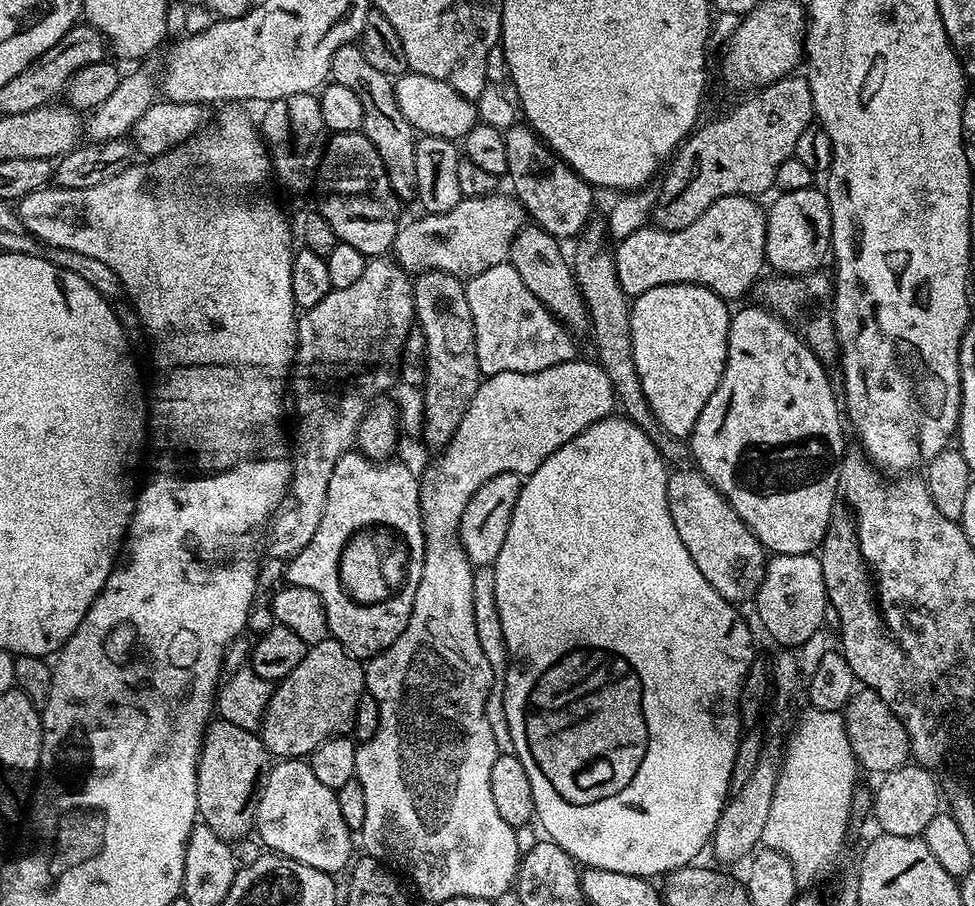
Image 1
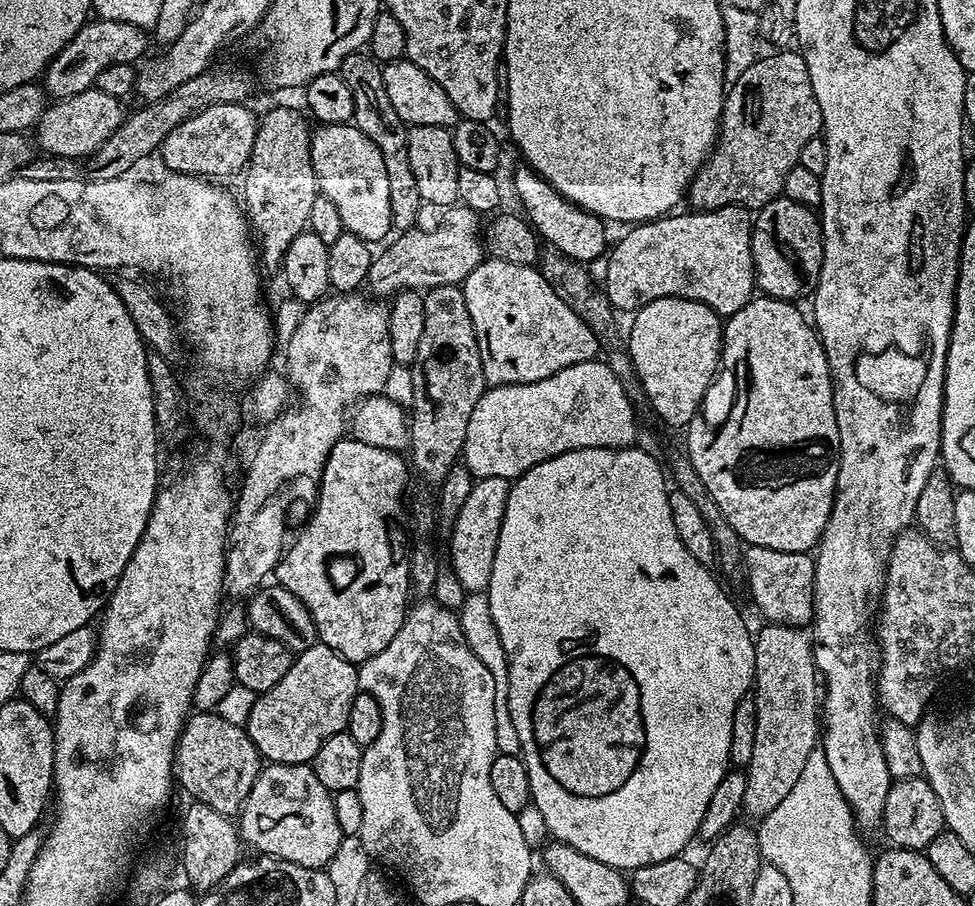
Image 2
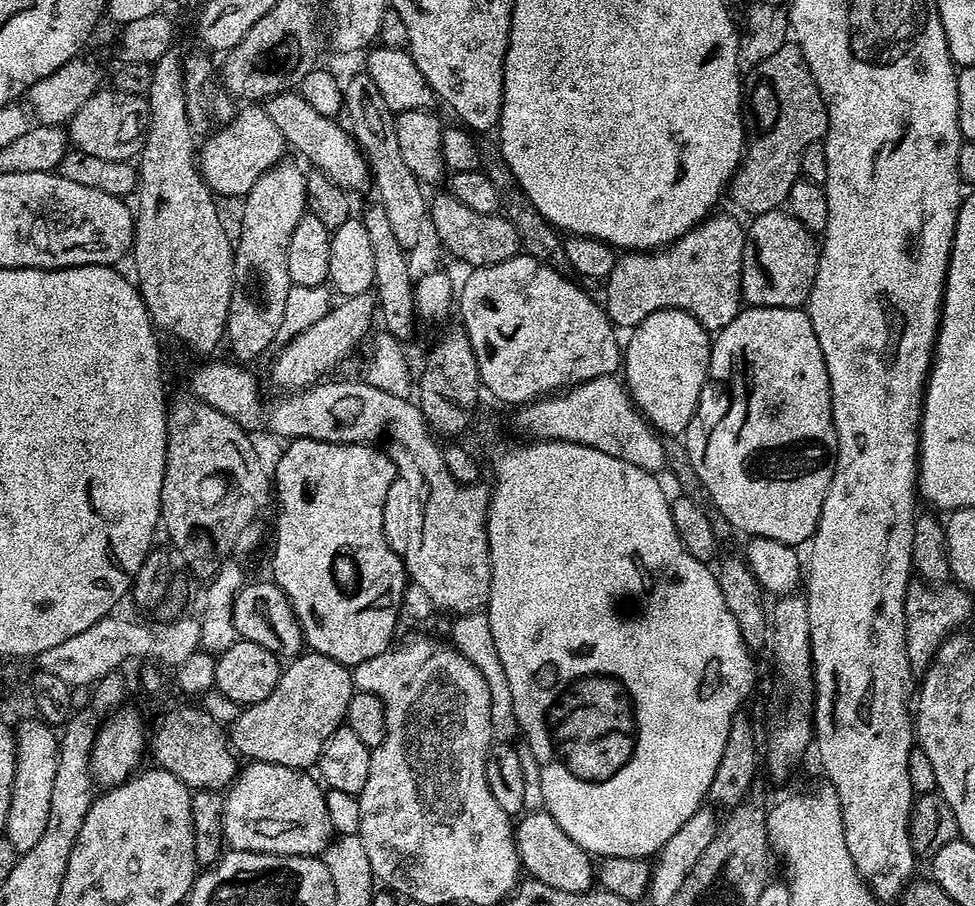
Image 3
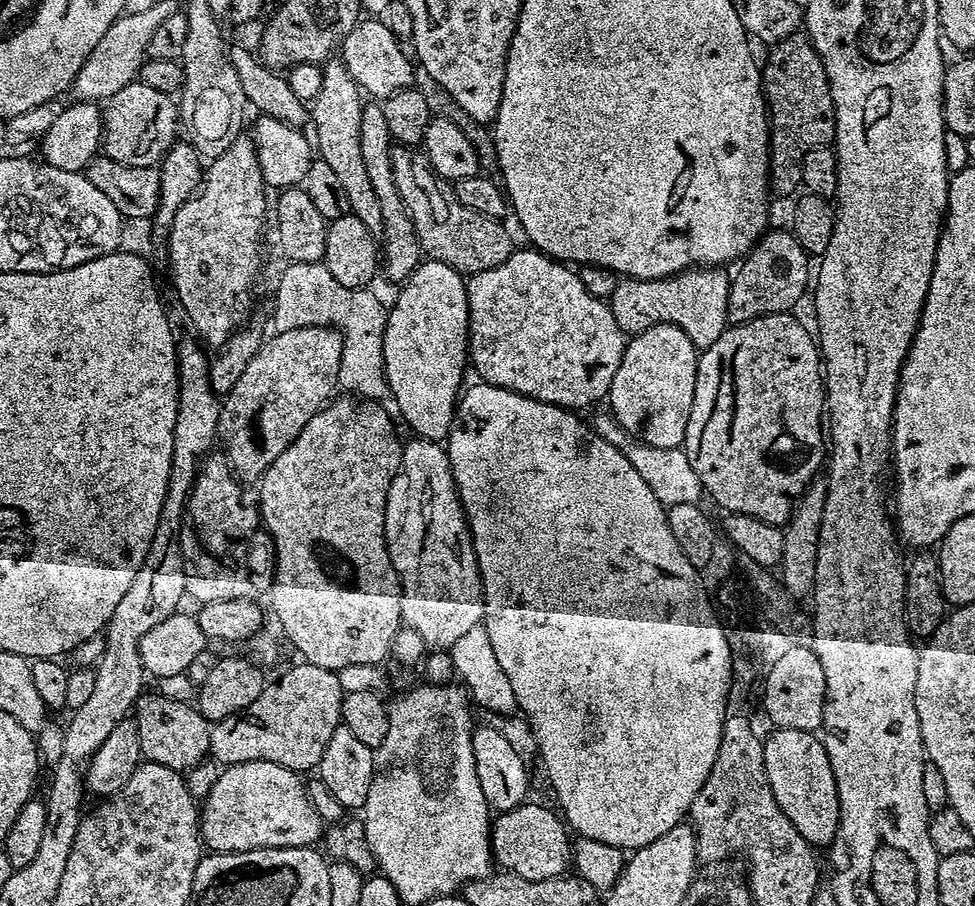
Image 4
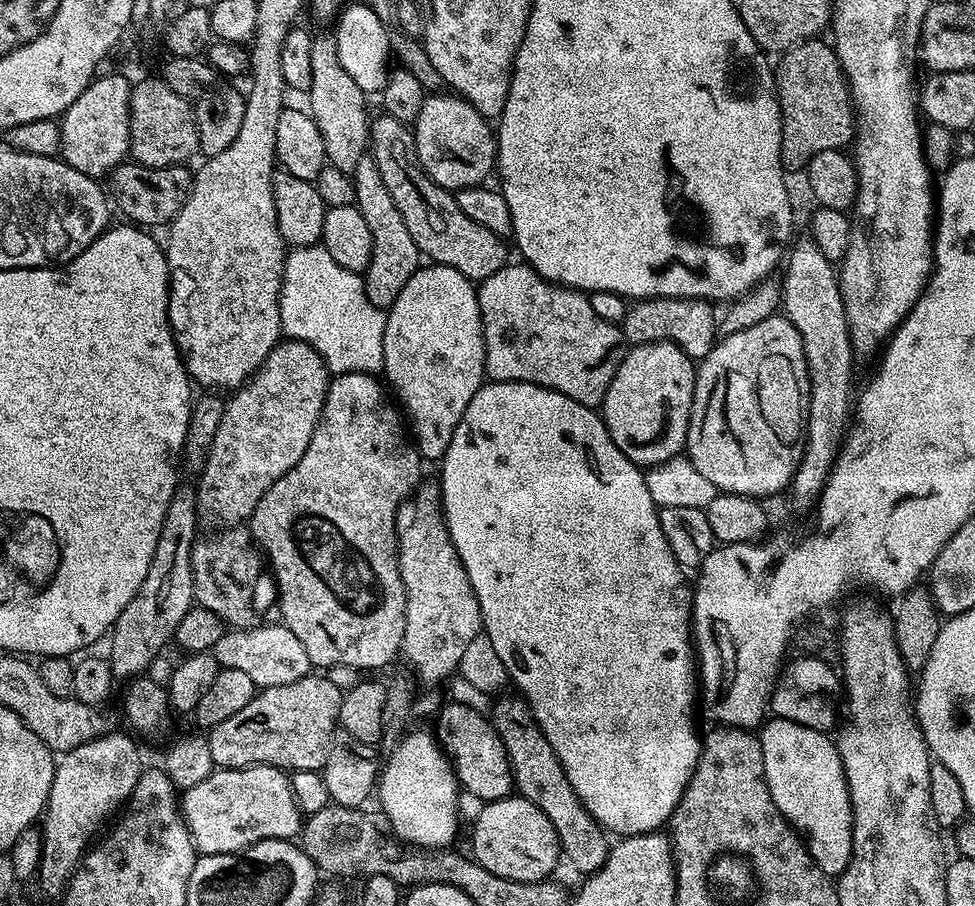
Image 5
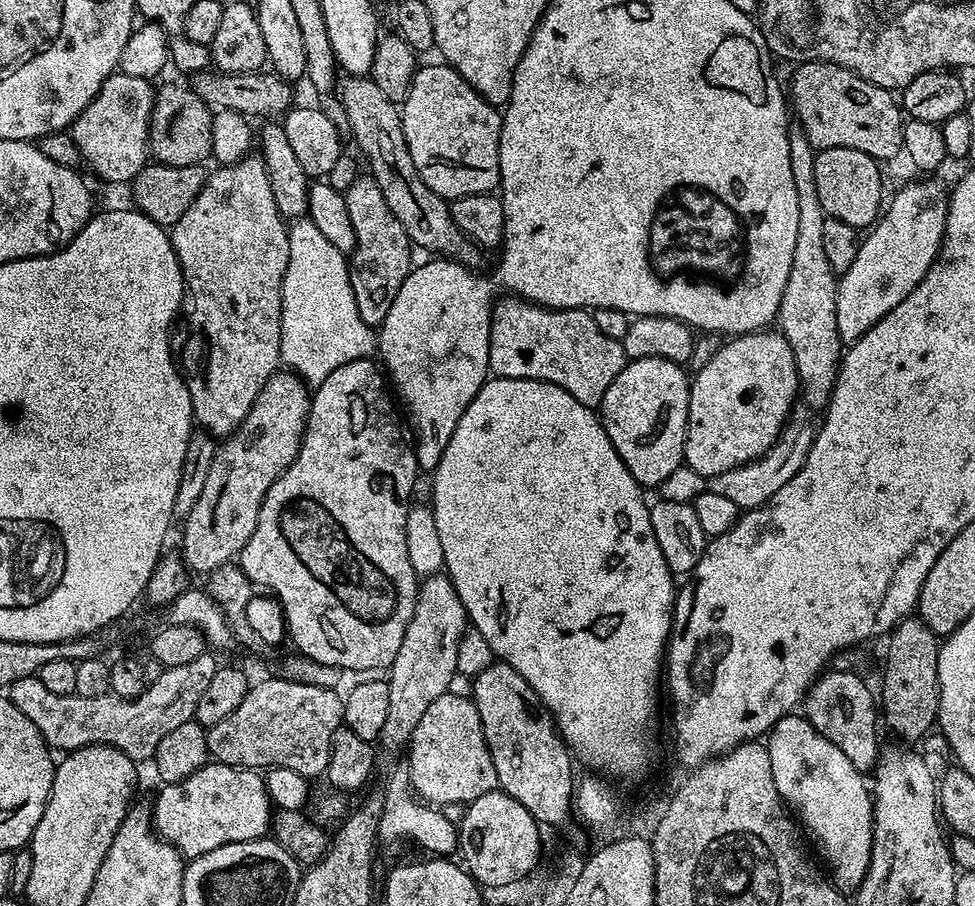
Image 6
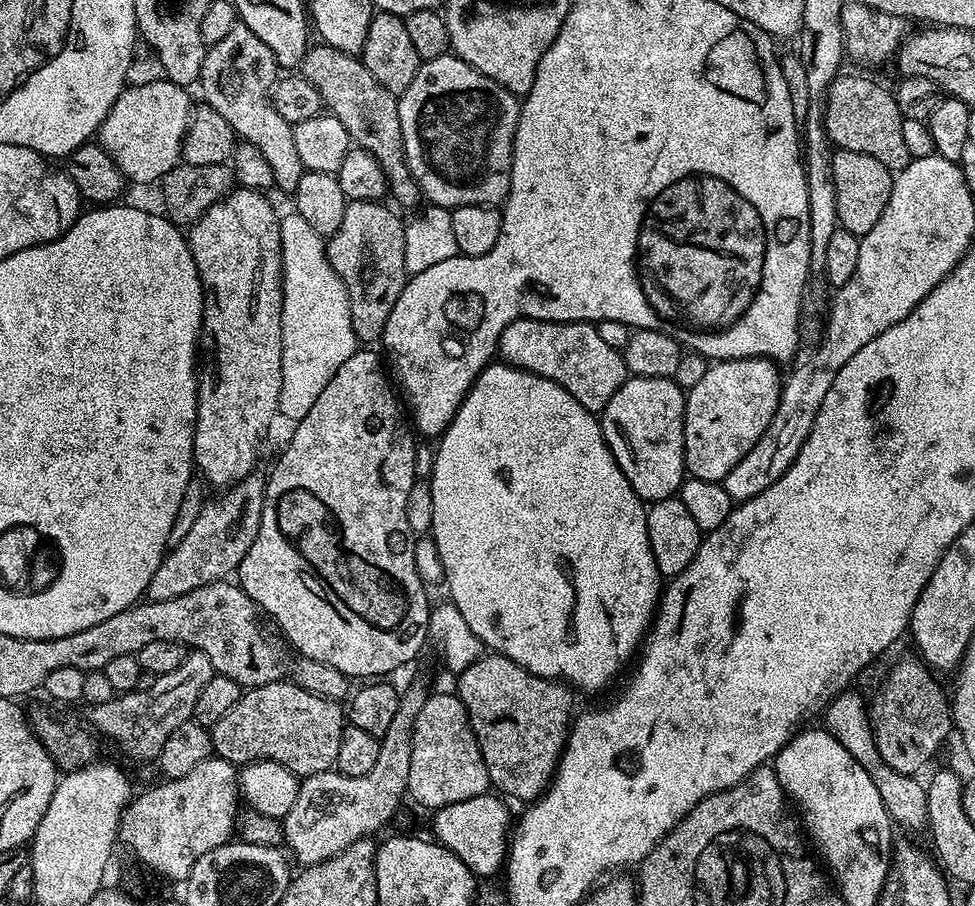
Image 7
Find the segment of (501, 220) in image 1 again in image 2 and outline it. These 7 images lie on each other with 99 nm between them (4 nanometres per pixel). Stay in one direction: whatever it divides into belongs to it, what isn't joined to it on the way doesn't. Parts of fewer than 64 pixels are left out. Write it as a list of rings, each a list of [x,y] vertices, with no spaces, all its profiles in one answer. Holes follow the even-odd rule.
[[[453,206],[441,216],[444,217],[440,224],[433,228],[417,226],[401,231],[397,235],[400,237],[389,248],[373,255],[366,281],[366,288],[369,288],[367,291],[373,297],[391,298],[397,292],[463,285],[465,278],[485,259],[482,220],[477,212],[463,206]]]

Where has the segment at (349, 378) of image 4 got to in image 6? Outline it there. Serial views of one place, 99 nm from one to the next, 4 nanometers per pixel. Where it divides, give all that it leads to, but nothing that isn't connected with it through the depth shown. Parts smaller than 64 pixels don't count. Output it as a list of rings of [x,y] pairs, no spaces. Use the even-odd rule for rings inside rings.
[[[307,218],[289,227],[288,241],[290,258],[280,311],[280,362],[285,369],[297,373],[305,384],[315,386],[326,382],[338,366],[369,359],[377,351],[378,336],[373,325],[362,322],[362,314],[358,314],[345,253],[333,246]]]

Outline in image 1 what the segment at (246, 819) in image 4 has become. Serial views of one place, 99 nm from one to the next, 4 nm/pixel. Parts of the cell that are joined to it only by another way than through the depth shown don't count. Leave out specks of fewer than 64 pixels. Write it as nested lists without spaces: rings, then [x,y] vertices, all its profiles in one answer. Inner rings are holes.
[[[304,758],[280,760],[273,763],[260,790],[254,832],[255,835],[260,835],[260,840],[268,847],[265,849],[269,853],[297,860],[305,864],[307,868],[322,870],[325,874],[337,874],[336,872],[342,871],[344,867],[347,869],[353,859],[352,840],[354,844],[354,834],[342,819],[342,810],[338,807],[336,789],[323,784],[315,776],[311,763]]]

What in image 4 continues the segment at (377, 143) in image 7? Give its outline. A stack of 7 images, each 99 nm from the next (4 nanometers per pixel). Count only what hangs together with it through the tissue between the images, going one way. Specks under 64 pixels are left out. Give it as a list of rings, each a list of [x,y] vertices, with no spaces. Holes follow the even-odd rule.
[[[393,147],[392,169],[395,185],[398,186],[400,197],[414,222],[420,251],[427,259],[442,262],[453,268],[457,274],[471,274],[482,270],[494,270],[494,266],[502,266],[502,262],[506,262],[506,258],[512,256],[514,251],[512,236],[503,228],[505,225],[486,214],[478,214],[478,210],[470,210],[470,206],[462,206],[462,202],[458,202],[456,197],[455,187],[436,175],[432,171],[432,165],[429,164],[427,156],[421,154],[415,147]]]

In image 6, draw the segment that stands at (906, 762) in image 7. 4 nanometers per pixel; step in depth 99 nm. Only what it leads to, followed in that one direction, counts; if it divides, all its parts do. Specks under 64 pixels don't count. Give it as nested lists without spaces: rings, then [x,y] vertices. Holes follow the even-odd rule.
[[[919,618],[900,621],[886,637],[888,653],[884,656],[884,681],[878,688],[882,720],[896,736],[920,740],[938,721],[938,654],[941,641]]]

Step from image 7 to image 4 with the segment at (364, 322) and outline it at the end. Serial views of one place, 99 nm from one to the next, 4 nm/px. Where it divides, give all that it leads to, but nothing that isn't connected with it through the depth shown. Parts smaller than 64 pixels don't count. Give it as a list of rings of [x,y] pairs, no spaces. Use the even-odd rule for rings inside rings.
[[[376,102],[365,103],[362,114],[362,159],[366,165],[366,174],[370,178],[370,186],[374,186],[374,194],[378,194],[378,206],[382,206],[384,235],[382,237],[382,272],[392,280],[403,282],[422,263],[422,253],[418,234],[414,230],[414,222],[394,182],[392,169],[392,150],[394,141],[390,134],[390,126],[386,126],[386,114],[383,107]]]

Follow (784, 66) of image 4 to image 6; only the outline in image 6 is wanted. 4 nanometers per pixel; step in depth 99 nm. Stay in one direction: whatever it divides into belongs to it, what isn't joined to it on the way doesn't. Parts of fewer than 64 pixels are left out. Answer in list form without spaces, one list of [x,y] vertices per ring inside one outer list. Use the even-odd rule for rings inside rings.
[[[827,60],[804,62],[792,76],[792,92],[790,88],[790,108],[794,113],[795,123],[806,130],[806,138],[810,138],[813,149],[837,148],[846,146],[854,150],[862,150],[862,154],[870,154],[878,162],[892,160],[904,151],[904,122],[901,105],[891,91],[877,84],[871,84],[857,72],[846,70],[837,64],[829,64]]]

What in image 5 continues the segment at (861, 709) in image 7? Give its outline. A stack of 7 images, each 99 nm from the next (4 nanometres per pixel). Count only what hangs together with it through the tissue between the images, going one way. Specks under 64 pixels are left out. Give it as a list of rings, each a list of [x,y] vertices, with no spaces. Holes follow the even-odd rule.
[[[800,654],[793,664],[783,665],[776,688],[772,691],[770,712],[773,717],[798,722],[798,726],[810,726],[810,730],[831,733],[842,716],[841,673],[817,656]]]

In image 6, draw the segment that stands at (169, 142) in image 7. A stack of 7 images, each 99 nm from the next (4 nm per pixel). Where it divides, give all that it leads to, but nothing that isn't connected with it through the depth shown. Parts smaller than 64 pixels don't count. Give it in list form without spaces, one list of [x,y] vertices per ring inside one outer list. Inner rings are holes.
[[[119,70],[102,86],[90,106],[78,116],[71,126],[72,141],[78,146],[80,159],[89,164],[98,175],[112,184],[124,184],[136,179],[150,160],[150,133],[152,130],[152,111],[156,105],[157,89],[152,88],[153,81],[146,77],[134,77]]]

